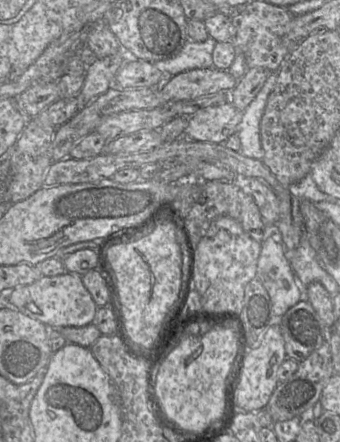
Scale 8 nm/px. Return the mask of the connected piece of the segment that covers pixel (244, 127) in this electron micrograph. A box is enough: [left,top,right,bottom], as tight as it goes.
[236,73,277,161]

